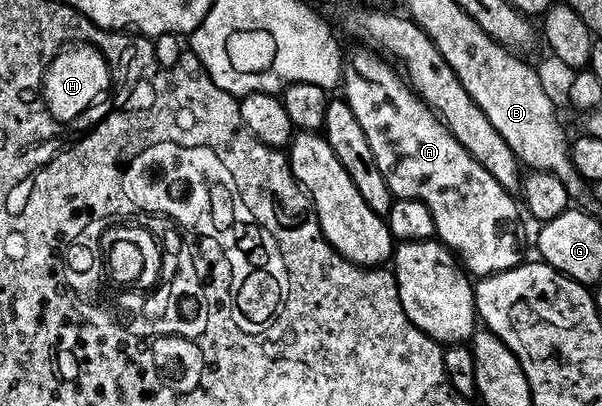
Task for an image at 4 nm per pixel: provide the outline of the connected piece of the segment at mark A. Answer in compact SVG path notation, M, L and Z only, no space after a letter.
M365 51L369 52L353 52L350 56L348 53L343 68L343 99L349 104L351 113L355 114L360 129L367 137L371 154L375 154L375 162L379 162L379 174L383 174L394 197L398 200L418 200L427 206L434 220L436 239L457 257L466 273L480 278L511 270L522 263L522 213L518 201L507 190L503 190L503 186L499 186L499 182L495 182L495 178L491 178L491 174L487 174L487 170L483 170L483 166L479 166L479 162L471 158L467 150L463 150L463 146L459 146L455 134L451 134L441 117L422 102L408 79L388 59L382 58L376 51Z

